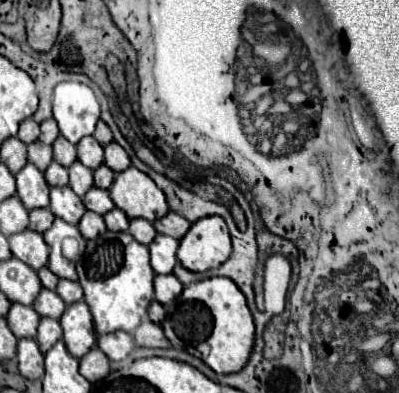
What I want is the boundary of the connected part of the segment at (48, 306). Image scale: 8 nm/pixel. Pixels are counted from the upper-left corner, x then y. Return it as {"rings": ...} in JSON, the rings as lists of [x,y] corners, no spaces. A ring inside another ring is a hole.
{"rings":[[[43,288],[41,294],[37,296],[33,308],[37,310],[39,316],[47,316],[47,318],[55,318],[55,320],[59,320],[59,318],[63,316],[63,310],[67,308],[67,304],[59,298],[57,292]]]}

